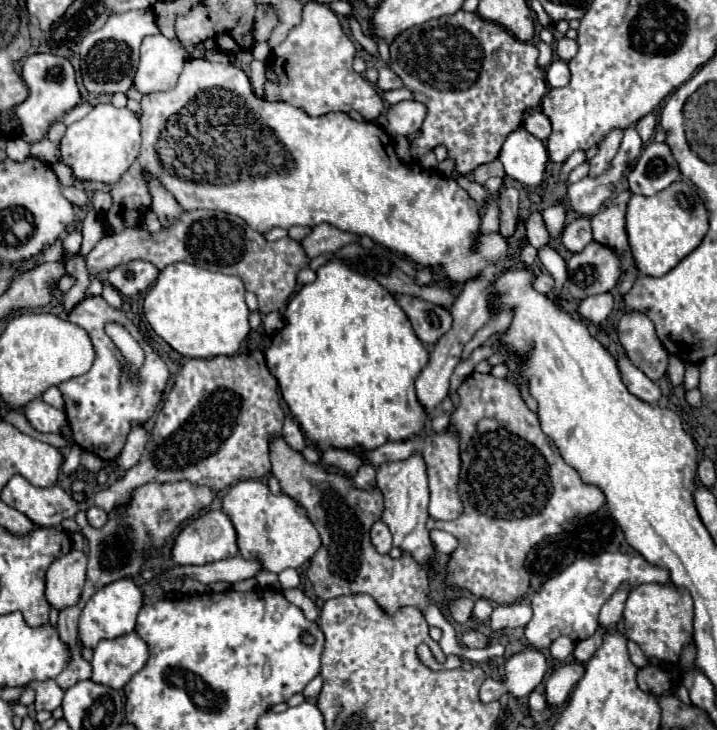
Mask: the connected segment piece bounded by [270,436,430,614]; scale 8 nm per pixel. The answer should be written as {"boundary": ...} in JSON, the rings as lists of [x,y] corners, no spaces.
{"boundary":[[[282,436],[270,440],[270,462],[272,474],[278,478],[282,492],[308,510],[312,524],[320,532],[322,548],[314,554],[308,568],[308,578],[318,598],[330,600],[348,594],[368,594],[386,614],[394,614],[404,606],[416,606],[422,612],[426,610],[430,602],[426,568],[408,552],[400,558],[378,554],[370,542],[372,522],[380,520],[384,512],[380,488],[354,488],[352,478],[306,462],[304,456],[292,450]]]}

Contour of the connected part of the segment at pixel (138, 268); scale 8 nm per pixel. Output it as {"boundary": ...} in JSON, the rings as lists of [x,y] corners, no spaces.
{"boundary":[[[134,260],[128,264],[120,264],[110,270],[108,282],[122,294],[122,296],[134,296],[142,290],[146,290],[156,278],[160,270],[146,262],[146,260]]]}

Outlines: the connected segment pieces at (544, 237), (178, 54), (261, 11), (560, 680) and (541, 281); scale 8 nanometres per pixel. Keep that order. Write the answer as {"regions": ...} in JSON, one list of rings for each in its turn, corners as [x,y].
{"regions":[[[[534,212],[528,222],[526,222],[526,236],[530,240],[530,244],[536,250],[542,250],[544,246],[548,246],[548,230],[544,228],[544,220],[538,212]]],[[[162,34],[146,36],[140,48],[140,64],[136,70],[134,86],[142,94],[174,88],[186,60],[188,56],[180,40],[170,40]]],[[[260,6],[256,12],[256,22],[254,22],[254,38],[256,42],[266,42],[272,34],[272,30],[278,24],[278,14],[272,6]]],[[[564,664],[560,666],[546,682],[546,700],[548,704],[564,704],[570,696],[576,682],[582,678],[584,666],[582,664]]],[[[546,272],[536,274],[536,278],[534,278],[534,282],[532,282],[532,288],[538,290],[540,294],[544,294],[544,296],[548,296],[548,294],[552,292],[552,286],[554,286],[554,280],[552,280],[552,276],[546,274]]]]}

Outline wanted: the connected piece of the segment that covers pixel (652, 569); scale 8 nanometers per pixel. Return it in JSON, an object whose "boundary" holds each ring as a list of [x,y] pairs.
{"boundary":[[[602,552],[579,557],[568,568],[546,580],[542,588],[532,596],[534,616],[524,626],[526,642],[538,650],[546,650],[556,636],[568,636],[574,642],[590,638],[596,630],[602,604],[616,592],[622,582],[630,582],[632,586],[648,582],[668,584],[670,572],[646,562],[644,556],[636,552]]]}

